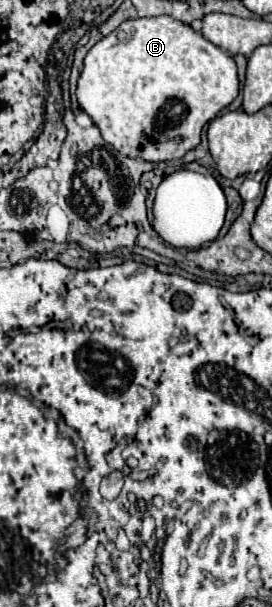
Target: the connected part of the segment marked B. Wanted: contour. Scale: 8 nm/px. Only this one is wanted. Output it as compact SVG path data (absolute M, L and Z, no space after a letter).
M154 16L154 18L138 18L138 20L126 20L122 22L114 32L110 32L106 38L102 38L100 42L96 42L92 46L92 50L86 54L84 58L84 70L78 78L78 90L76 90L76 96L78 96L78 104L80 108L94 120L94 124L100 128L102 132L102 138L112 144L120 154L124 156L130 156L130 158L144 158L148 162L170 162L170 160L178 160L178 158L184 158L186 152L194 150L198 144L200 144L200 138L202 138L202 128L212 120L216 118L216 114L226 108L240 92L240 80L238 80L238 68L236 68L236 62L234 62L234 56L224 52L222 48L214 46L212 42L208 42L202 34L194 32L190 24L184 24L180 20L174 20L172 16Z

